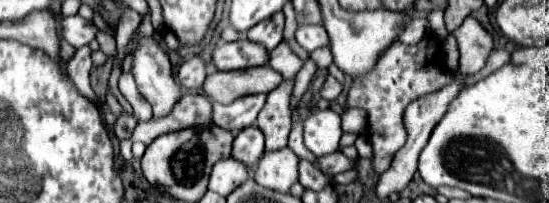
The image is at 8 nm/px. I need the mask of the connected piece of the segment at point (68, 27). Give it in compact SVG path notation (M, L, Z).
M67 16L63 20L61 36L75 48L81 48L91 40L95 40L95 34L97 34L97 26L91 20L83 20L79 16Z

